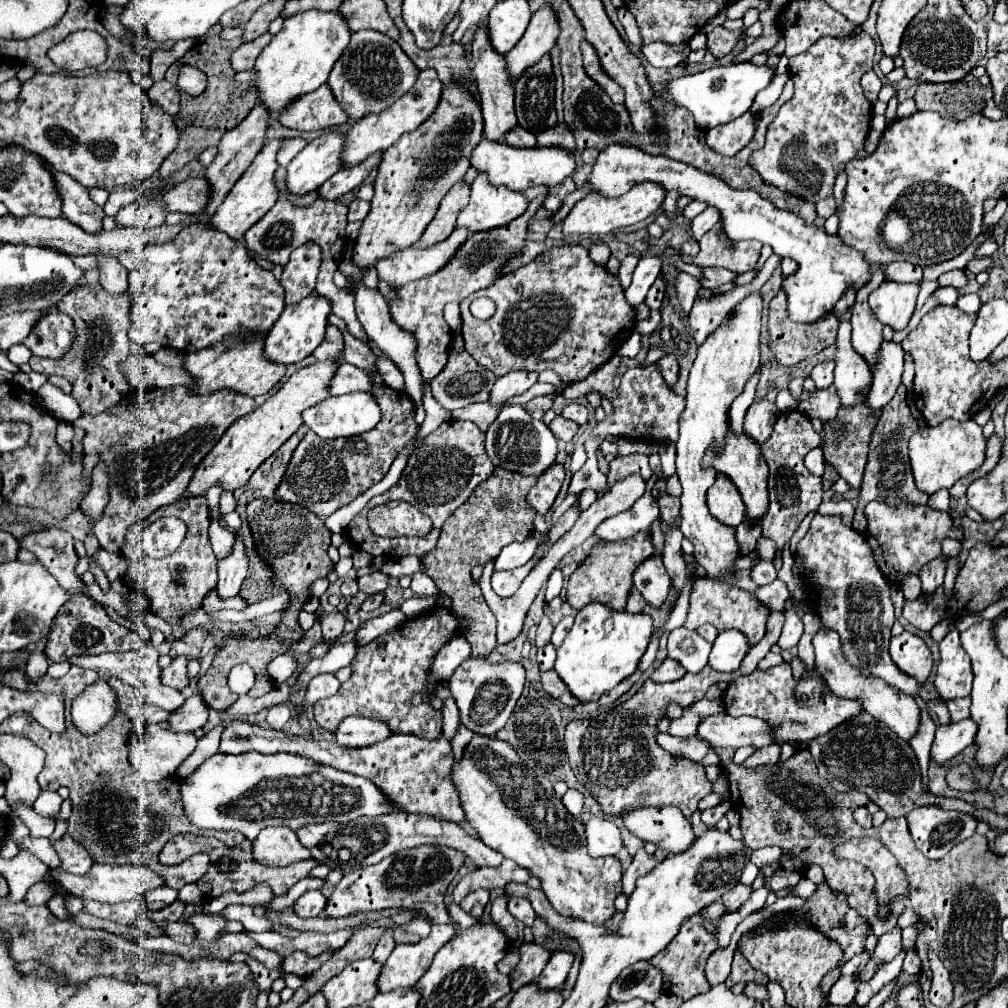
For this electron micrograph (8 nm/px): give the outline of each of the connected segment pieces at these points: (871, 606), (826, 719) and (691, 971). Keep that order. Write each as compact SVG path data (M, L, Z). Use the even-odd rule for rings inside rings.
M814 515L808 533L796 545L794 559L802 563L802 581L808 587L808 595L812 595L810 609L820 617L826 629L840 635L842 651L852 665L862 669L862 673L884 679L888 685L906 695L920 695L924 701L938 699L934 685L932 693L926 691L926 685L920 685L914 677L904 675L890 659L888 641L890 629L896 621L890 585L874 565L870 545L862 533L844 525L840 515Z
M780 663L778 667L772 667L768 671L754 671L752 675L738 677L734 685L728 685L724 693L724 703L730 715L752 715L770 723L770 727L774 727L774 735L778 735L782 743L812 741L862 711L862 705L858 701L836 697L832 691L826 691L818 705L800 705L794 699L794 687L796 681L792 677L790 663Z
M688 919L686 923L682 923L680 933L668 943L668 947L650 959L650 963L654 963L654 967L662 969L664 993L672 993L682 999L690 999L694 995L706 993L710 989L710 985L704 977L704 967L706 967L710 954L717 949L716 938L700 924L700 919Z

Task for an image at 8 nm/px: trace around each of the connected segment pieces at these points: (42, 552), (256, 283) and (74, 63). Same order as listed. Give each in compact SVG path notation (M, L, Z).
M46 529L40 533L26 535L20 541L22 547L32 551L38 561L58 579L62 587L66 587L70 593L74 589L82 589L84 583L76 577L74 567L78 563L76 551L74 551L74 541L68 531L62 529Z
M200 225L184 227L170 243L144 247L136 271L140 273L142 287L134 291L130 307L130 341L146 345L156 341L180 353L194 353L242 333L268 333L284 311L284 287L278 279L264 271L246 251L242 241L232 241L226 233L210 231Z
M76 31L50 49L50 59L66 71L96 67L106 59L106 41L94 31Z

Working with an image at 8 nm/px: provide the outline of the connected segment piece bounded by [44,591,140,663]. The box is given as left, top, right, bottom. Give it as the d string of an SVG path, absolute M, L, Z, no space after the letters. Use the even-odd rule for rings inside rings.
M76 591L72 593L72 599L60 607L58 617L56 617L56 627L48 635L46 641L46 655L50 657L52 663L56 661L68 661L72 655L98 655L106 651L130 651L136 649L140 643L140 637L132 633L130 629L114 623L104 607L96 601L92 601L86 595L78 595Z

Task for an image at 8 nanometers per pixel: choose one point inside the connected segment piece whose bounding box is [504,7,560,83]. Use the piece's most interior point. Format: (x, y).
(540, 37)

